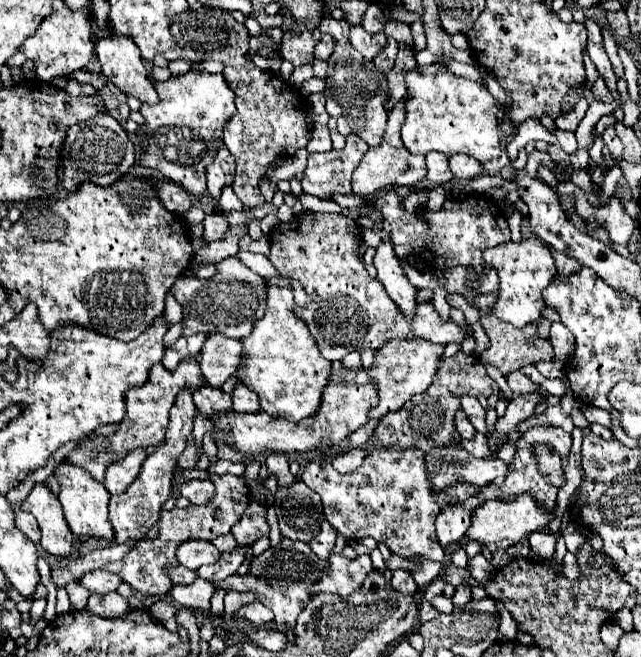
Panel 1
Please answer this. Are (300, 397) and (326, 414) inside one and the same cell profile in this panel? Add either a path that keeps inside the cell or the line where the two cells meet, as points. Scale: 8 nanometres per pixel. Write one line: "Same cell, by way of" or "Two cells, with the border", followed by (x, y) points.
Two cells, with the border (261, 410), (275, 417), (284, 417), (294, 422), (300, 421), (305, 417), (310, 417), (320, 407), (323, 389), (328, 384)

